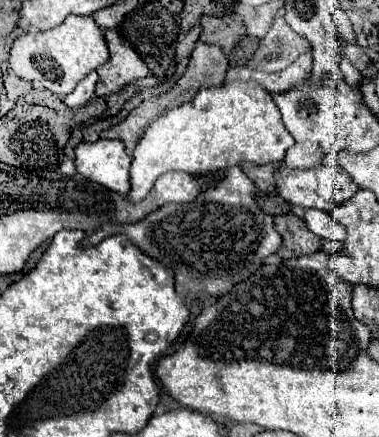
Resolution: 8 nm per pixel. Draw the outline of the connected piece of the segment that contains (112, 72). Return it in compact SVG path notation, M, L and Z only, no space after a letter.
M114 29L106 31L106 43L110 49L110 59L96 69L100 75L100 79L96 83L98 97L116 93L124 85L148 75L146 63Z

